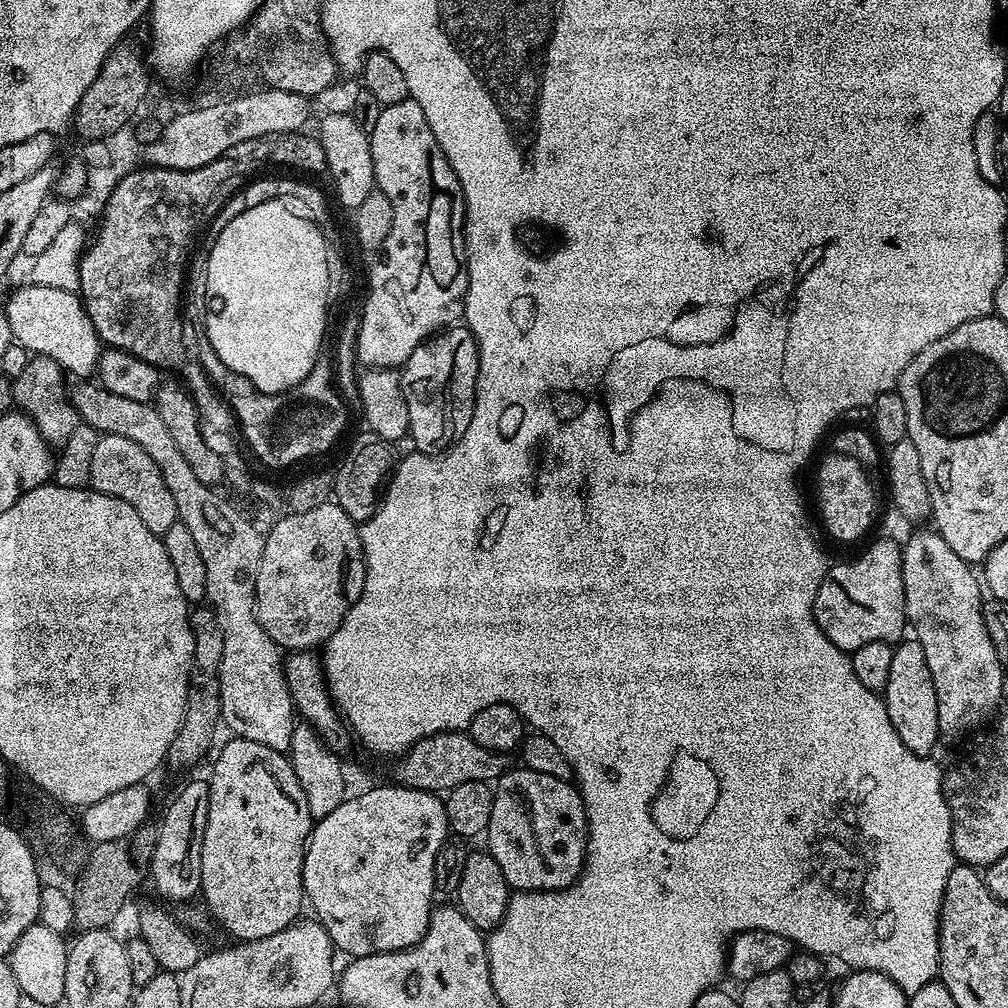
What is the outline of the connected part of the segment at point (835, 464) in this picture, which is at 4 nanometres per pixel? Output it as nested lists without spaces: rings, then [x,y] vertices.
[[[829,451],[816,468],[816,504],[820,507],[820,520],[824,528],[836,540],[860,540],[872,528],[876,520],[876,492],[872,489],[869,469],[846,454]]]

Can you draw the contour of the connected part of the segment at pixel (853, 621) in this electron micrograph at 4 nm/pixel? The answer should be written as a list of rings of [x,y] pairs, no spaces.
[[[876,540],[857,560],[833,563],[824,575],[812,615],[822,634],[849,654],[858,646],[866,646],[866,642],[899,641],[906,632],[901,545],[892,540]]]

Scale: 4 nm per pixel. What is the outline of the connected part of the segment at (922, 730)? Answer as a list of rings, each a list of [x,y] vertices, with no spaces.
[[[901,639],[893,647],[890,678],[886,678],[882,699],[890,714],[890,722],[894,722],[894,730],[898,730],[898,738],[902,738],[902,742],[906,742],[906,746],[914,754],[928,756],[936,740],[941,739],[938,702],[934,690],[934,678],[930,674],[930,666],[926,666],[926,650],[916,639]]]

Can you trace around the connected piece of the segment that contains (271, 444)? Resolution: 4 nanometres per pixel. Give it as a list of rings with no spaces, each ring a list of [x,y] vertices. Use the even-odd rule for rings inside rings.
[[[207,342],[201,343],[198,359],[209,380],[215,384],[216,391],[224,397],[228,407],[231,408],[247,447],[248,444],[252,447],[253,454],[262,463],[269,464],[272,468],[288,468],[291,464],[298,463],[299,460],[308,460],[311,456],[326,451],[343,434],[348,412],[344,409],[339,394],[336,393],[335,382],[332,381],[334,360],[318,360],[320,368],[312,368],[307,378],[302,383],[293,386],[288,392],[260,392],[245,376],[230,370],[230,366],[226,366],[226,362],[218,358],[216,351]]]

